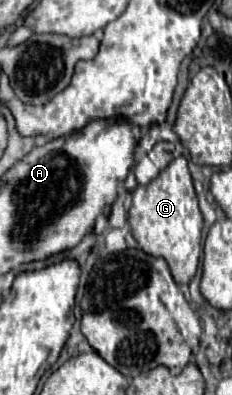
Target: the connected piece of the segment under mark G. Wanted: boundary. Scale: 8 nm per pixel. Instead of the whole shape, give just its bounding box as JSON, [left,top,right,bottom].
[127,156,203,284]

